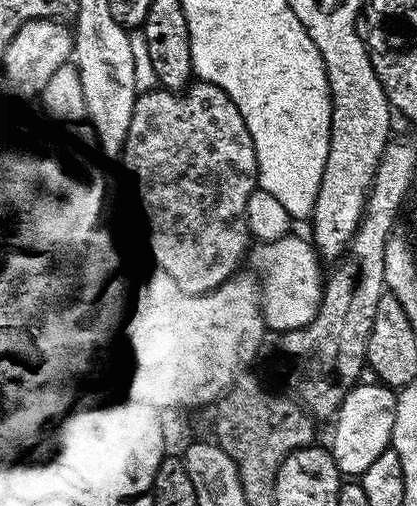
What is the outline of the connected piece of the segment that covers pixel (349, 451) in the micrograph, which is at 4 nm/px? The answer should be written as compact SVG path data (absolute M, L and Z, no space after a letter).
M359 384L349 390L338 409L334 426L332 453L339 471L346 476L360 476L385 450L391 449L394 437L394 413L398 408L395 391L389 386Z

